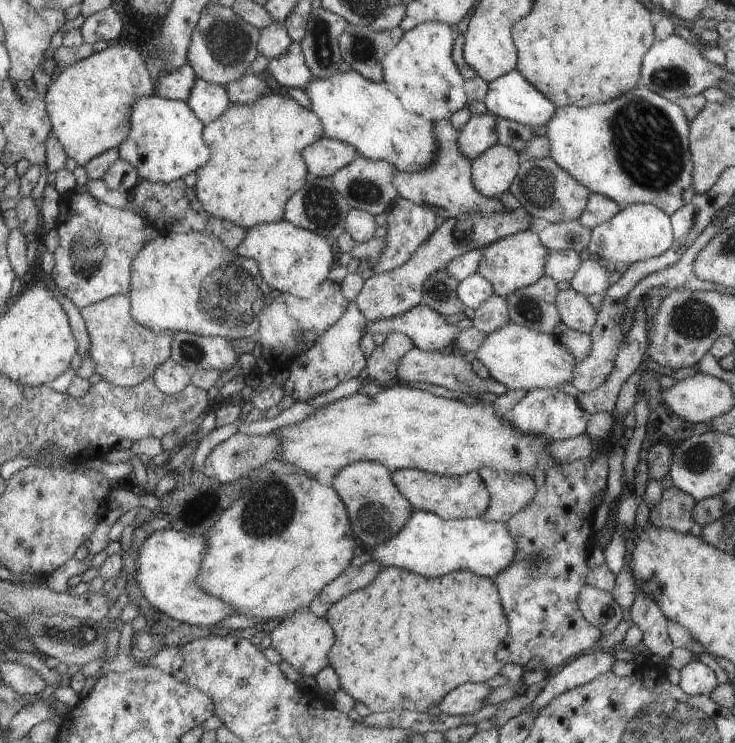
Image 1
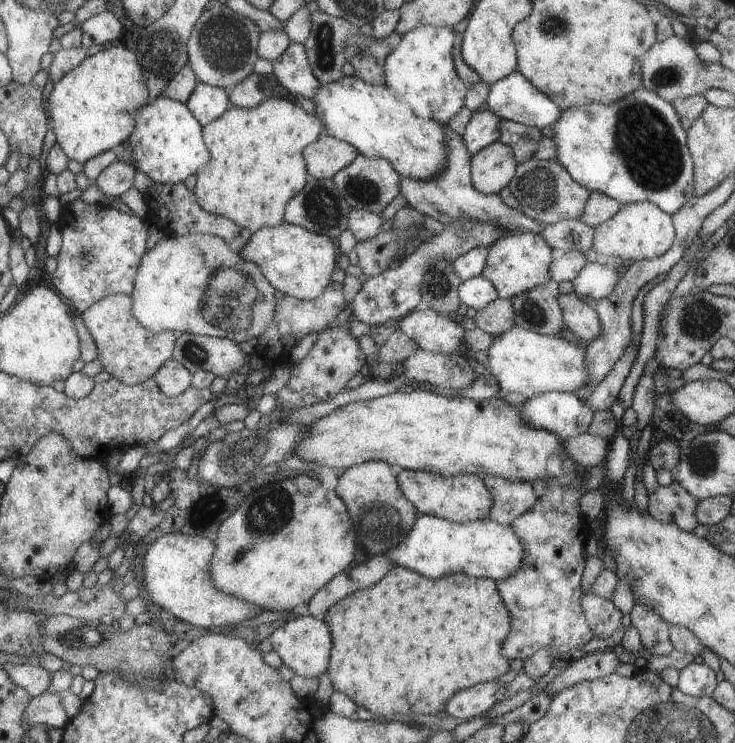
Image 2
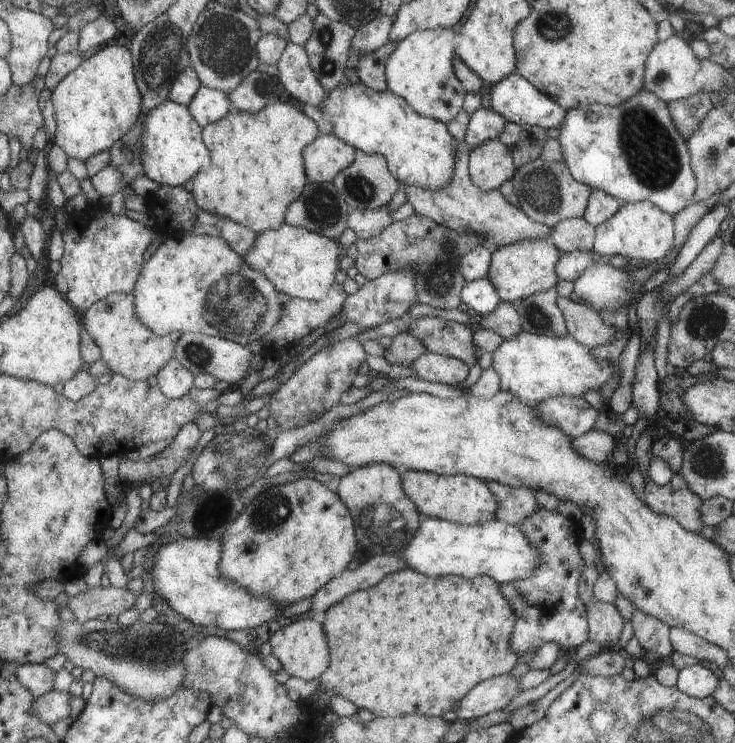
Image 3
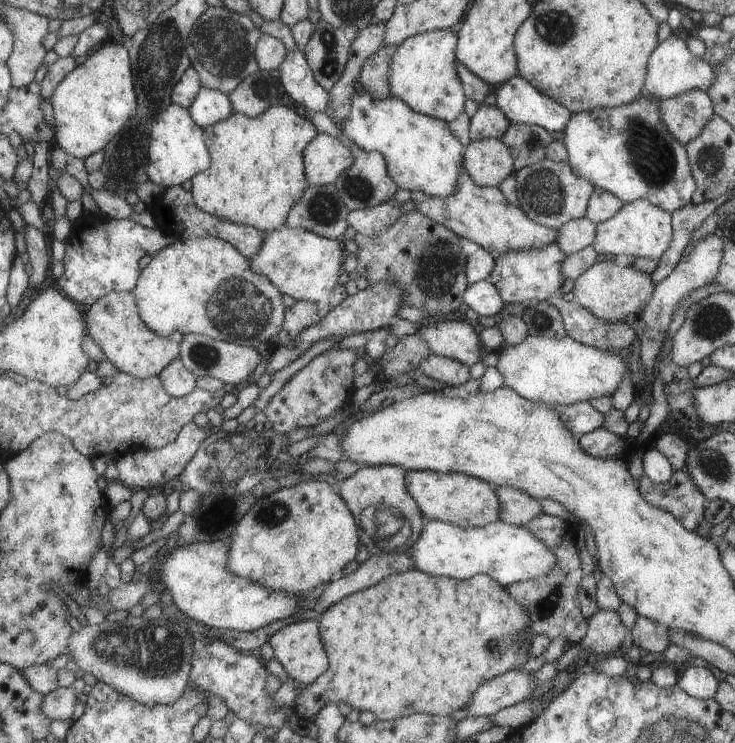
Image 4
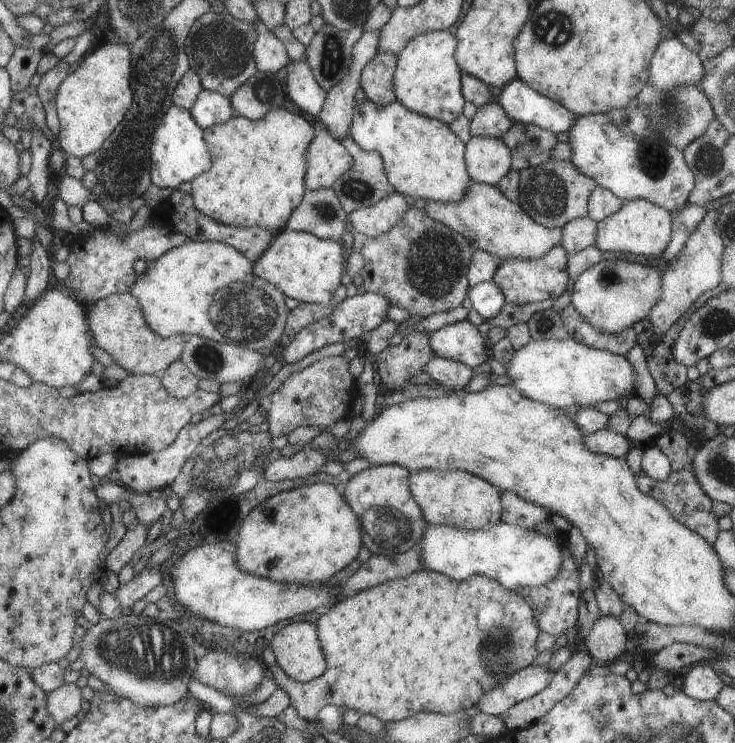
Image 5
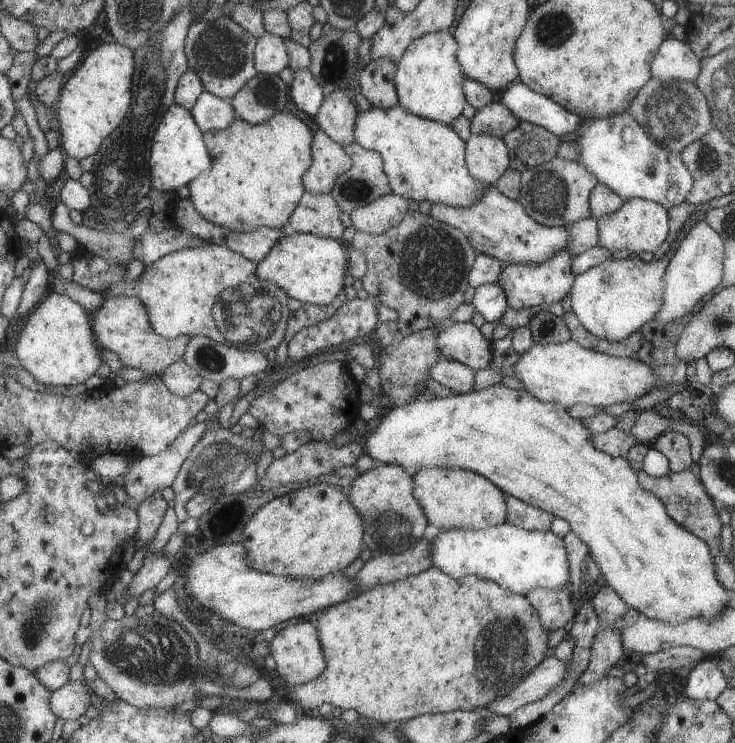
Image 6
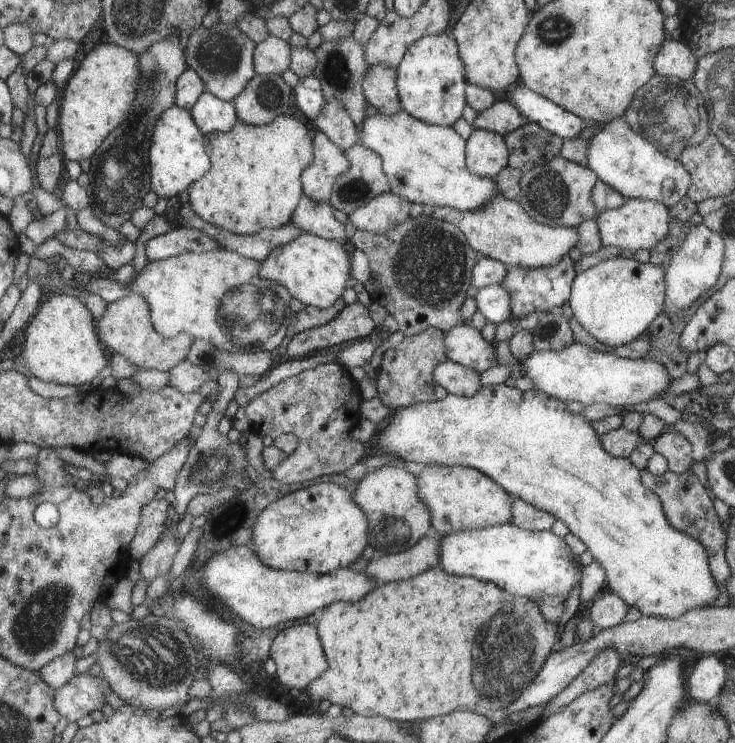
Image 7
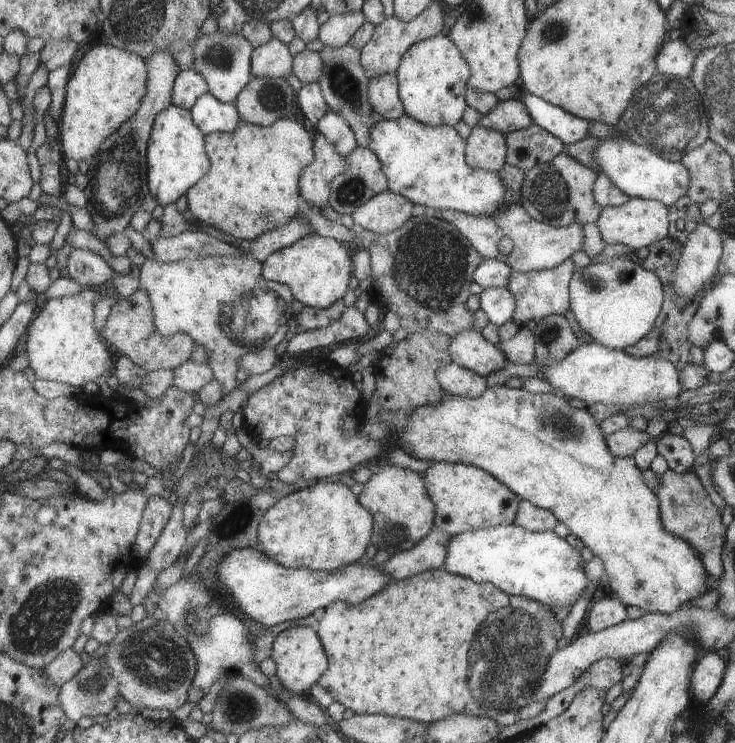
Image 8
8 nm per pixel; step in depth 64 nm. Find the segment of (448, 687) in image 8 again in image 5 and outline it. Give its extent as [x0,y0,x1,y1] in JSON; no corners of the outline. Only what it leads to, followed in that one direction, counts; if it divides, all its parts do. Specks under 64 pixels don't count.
[269,569,537,724]

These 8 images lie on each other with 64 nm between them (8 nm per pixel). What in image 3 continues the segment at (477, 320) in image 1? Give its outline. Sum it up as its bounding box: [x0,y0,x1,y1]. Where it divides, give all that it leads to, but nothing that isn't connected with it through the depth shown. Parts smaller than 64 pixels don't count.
[478,300,522,340]

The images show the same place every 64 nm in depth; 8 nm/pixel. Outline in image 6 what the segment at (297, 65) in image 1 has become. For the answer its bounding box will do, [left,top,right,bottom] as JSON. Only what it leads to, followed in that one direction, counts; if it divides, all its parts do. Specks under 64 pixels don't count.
[289,68,324,116]

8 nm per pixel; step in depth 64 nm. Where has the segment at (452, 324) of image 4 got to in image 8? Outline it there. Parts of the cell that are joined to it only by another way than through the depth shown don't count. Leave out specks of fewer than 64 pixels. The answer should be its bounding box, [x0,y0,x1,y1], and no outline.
[449,330,507,378]

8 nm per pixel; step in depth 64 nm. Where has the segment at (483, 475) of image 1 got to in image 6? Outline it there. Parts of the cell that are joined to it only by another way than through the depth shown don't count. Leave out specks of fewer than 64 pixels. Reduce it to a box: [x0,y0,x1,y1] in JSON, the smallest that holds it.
[506,495,553,531]

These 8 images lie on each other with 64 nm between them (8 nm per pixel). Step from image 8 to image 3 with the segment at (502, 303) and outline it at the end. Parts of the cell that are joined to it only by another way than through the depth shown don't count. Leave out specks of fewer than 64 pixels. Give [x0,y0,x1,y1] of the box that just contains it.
[462,276,501,316]

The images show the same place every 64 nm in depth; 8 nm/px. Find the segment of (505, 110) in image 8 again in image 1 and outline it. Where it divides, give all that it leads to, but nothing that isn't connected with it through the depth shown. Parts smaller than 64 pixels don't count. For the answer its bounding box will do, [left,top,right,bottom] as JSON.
[458,112,497,160]

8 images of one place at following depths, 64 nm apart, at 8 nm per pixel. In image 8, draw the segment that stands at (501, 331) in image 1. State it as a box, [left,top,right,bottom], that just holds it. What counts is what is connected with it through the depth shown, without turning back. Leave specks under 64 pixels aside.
[532,343,683,407]

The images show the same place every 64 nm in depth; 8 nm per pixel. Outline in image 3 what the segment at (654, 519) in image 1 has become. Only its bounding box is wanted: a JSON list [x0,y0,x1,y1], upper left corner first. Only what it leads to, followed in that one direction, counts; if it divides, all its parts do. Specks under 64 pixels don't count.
[643,474,704,533]

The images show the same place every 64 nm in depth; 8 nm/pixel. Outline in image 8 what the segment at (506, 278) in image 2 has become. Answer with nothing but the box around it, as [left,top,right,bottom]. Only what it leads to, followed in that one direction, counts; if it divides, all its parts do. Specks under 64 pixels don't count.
[506,258,575,327]

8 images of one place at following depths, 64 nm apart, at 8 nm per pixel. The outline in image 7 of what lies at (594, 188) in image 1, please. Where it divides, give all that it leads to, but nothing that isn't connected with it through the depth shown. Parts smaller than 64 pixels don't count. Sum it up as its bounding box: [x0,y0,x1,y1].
[587,116,690,208]

